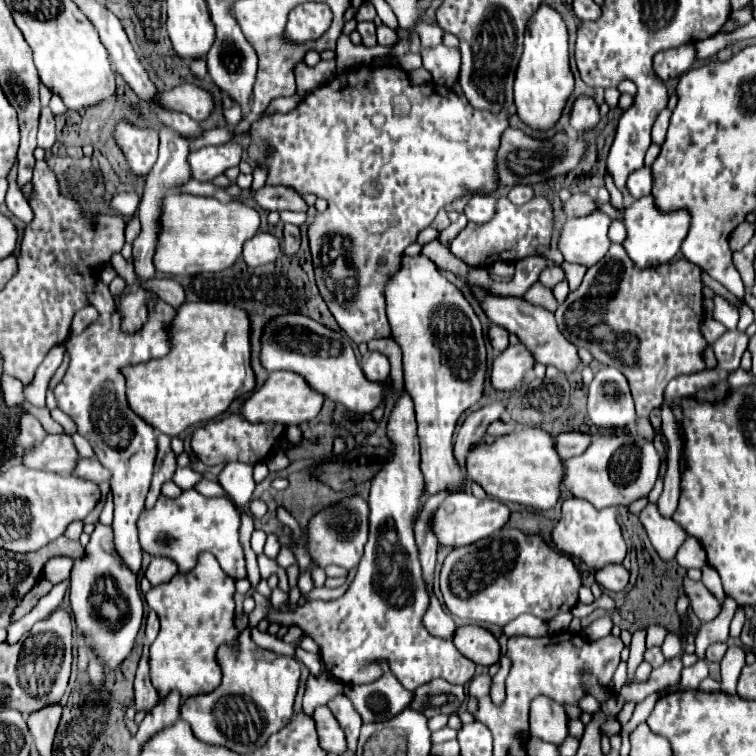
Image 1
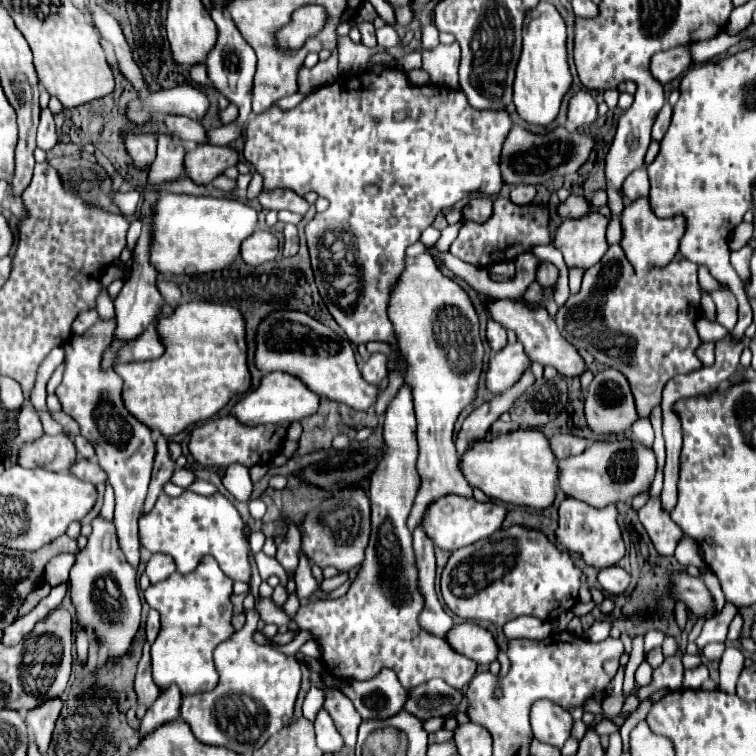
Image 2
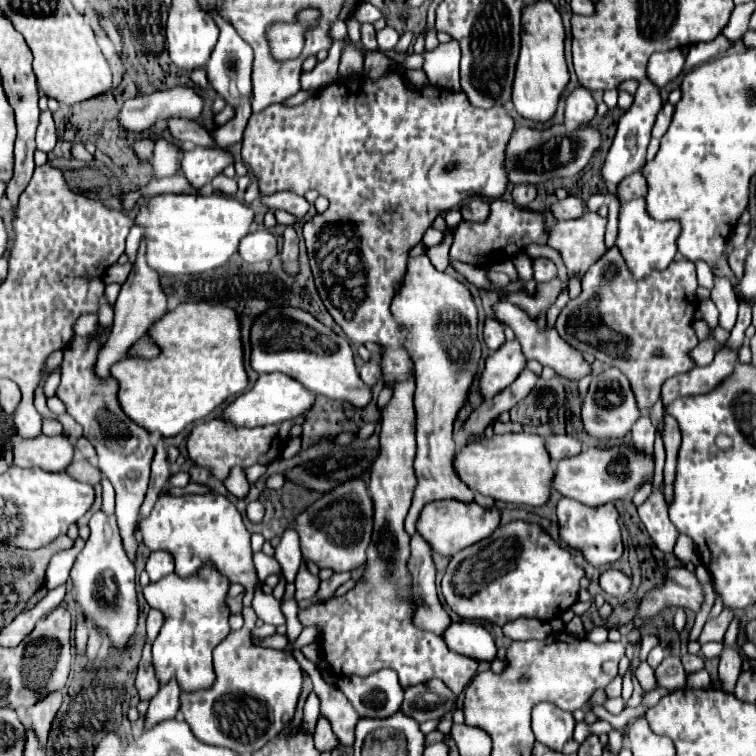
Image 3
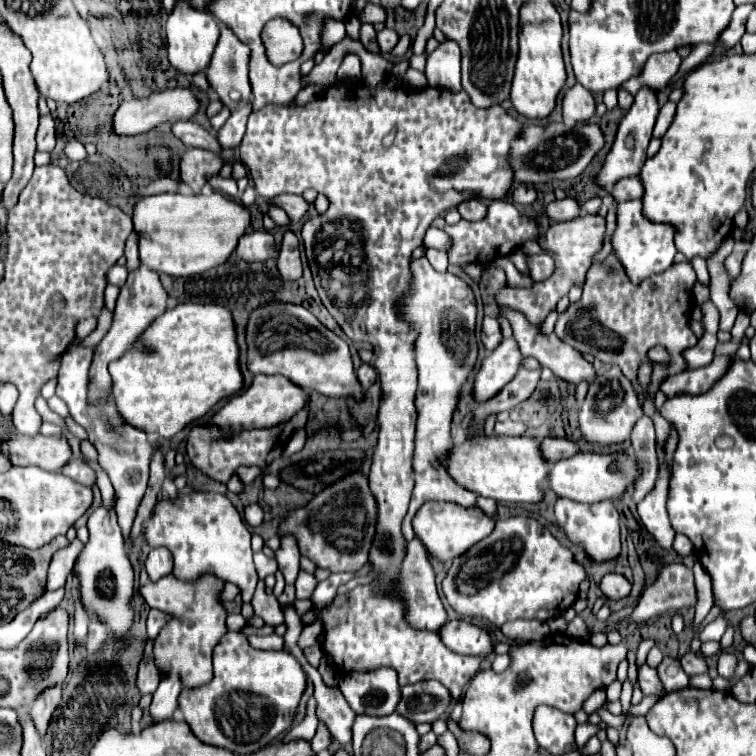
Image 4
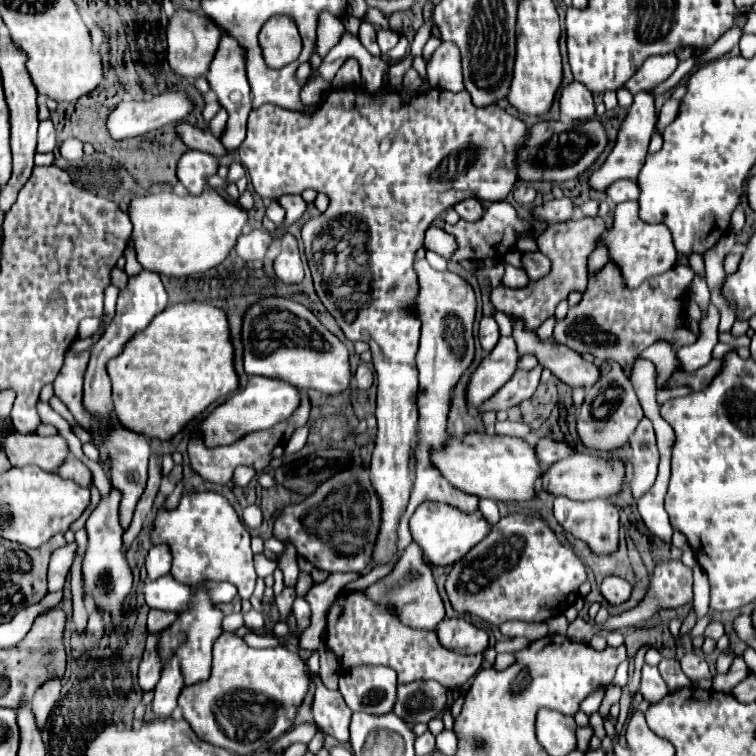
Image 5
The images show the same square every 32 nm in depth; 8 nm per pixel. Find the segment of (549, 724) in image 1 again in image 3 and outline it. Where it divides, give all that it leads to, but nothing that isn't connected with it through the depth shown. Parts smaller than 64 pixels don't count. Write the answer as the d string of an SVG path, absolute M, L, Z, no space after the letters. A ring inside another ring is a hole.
M538 704L532 710L532 730L536 742L548 746L554 752L562 752L564 744L572 740L574 732L574 716L552 706L552 704Z

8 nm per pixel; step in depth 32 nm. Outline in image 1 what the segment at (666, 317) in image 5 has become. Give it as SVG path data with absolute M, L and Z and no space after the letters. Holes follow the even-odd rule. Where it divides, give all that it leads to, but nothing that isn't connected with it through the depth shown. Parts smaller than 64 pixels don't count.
M612 244L610 250L608 250L608 254L604 256L604 260L600 260L600 264L594 264L592 268L588 268L588 272L586 272L586 276L584 276L584 280L582 280L582 286L580 286L576 292L570 292L568 298L566 298L566 300L558 306L558 310L556 310L558 328L560 328L560 332L562 332L574 346L586 348L598 362L602 362L602 364L606 364L606 366L614 366L614 368L618 368L618 370L626 376L626 380L628 380L628 384L630 384L630 388L632 388L632 396L634 396L634 404L636 404L636 414L638 414L638 418L648 418L650 412L662 404L662 392L664 392L666 384L668 384L672 378L676 378L676 376L680 376L680 374L694 374L694 372L700 372L700 370L706 368L706 366L704 366L704 360L702 360L702 356L700 356L700 352L702 352L708 344L706 344L706 340L704 340L702 334L700 334L700 328L698 328L700 320L702 320L702 284L700 284L700 268L698 268L698 266L696 266L696 274L694 274L694 264L688 262L688 260L684 260L684 258L680 258L680 260L674 260L672 264L660 264L660 268L650 268L650 270L638 272L638 270L634 268L632 260L626 258L626 252L624 252L622 244Z

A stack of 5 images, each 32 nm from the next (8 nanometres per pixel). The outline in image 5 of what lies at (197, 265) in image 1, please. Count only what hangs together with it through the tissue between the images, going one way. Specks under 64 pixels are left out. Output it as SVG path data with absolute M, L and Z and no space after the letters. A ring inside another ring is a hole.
M214 188L200 196L178 196L174 192L136 196L128 206L128 216L134 230L126 240L126 248L136 252L136 260L144 270L166 276L186 276L218 266L228 256L246 224L246 212L226 202Z

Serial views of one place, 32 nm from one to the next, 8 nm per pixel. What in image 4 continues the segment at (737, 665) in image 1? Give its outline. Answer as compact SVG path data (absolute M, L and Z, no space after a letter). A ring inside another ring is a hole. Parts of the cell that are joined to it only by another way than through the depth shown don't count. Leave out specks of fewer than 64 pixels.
M720 652L720 656L718 656L718 674L730 678L732 672L734 672L734 666L736 666L734 652Z

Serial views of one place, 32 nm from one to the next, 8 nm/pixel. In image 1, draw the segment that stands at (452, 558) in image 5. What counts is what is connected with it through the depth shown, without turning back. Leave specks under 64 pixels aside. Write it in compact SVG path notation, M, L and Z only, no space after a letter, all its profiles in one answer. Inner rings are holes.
M450 494L432 514L432 524L430 530L432 534L438 538L440 546L448 546L448 548L458 548L458 546L466 546L472 544L476 540L488 538L492 536L492 532L498 532L504 522L508 520L510 510L506 504L502 504L500 500L492 500L492 498L484 498L478 500L472 494Z

